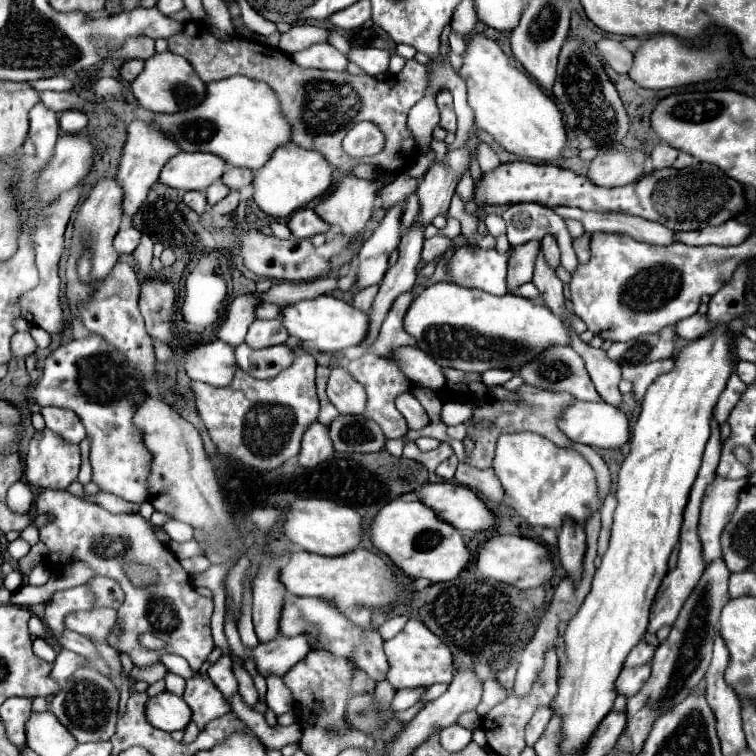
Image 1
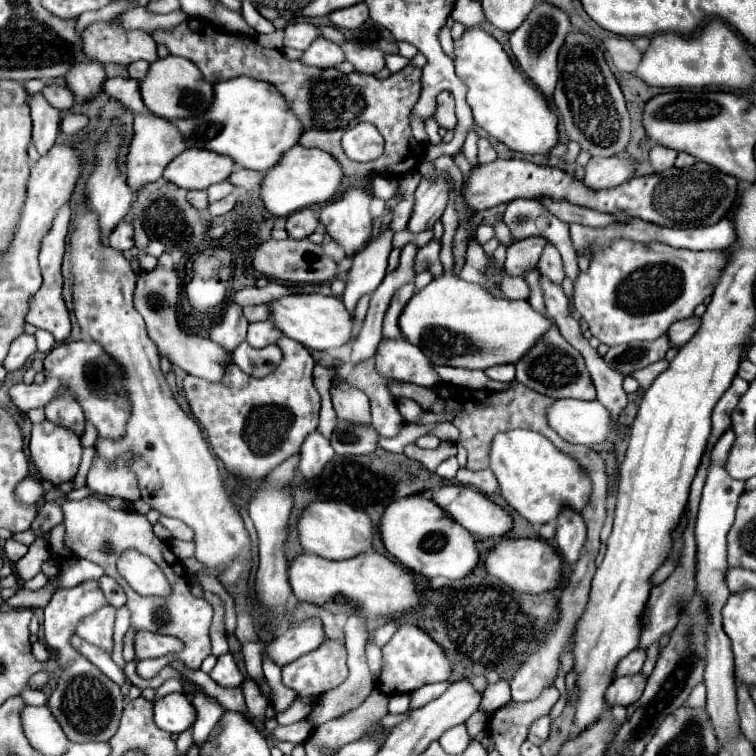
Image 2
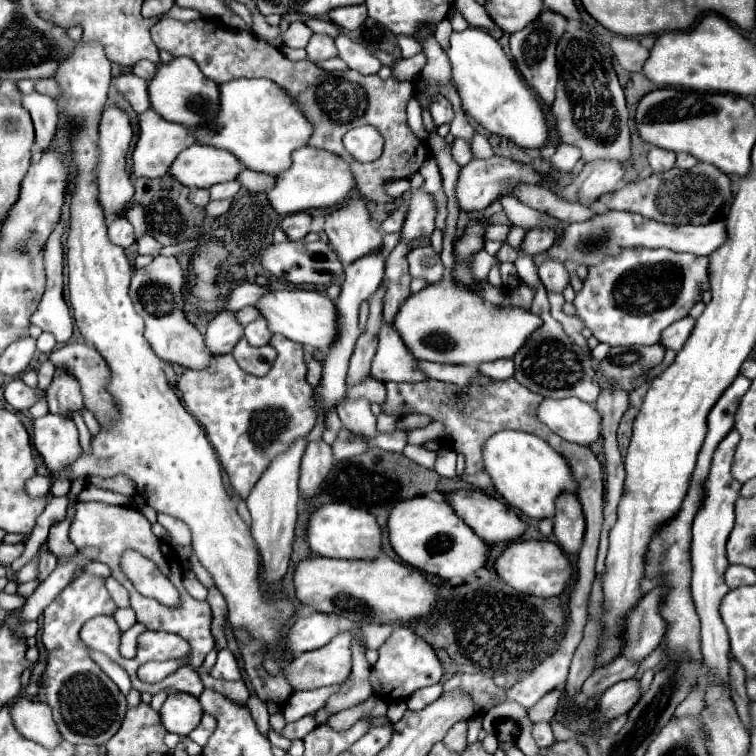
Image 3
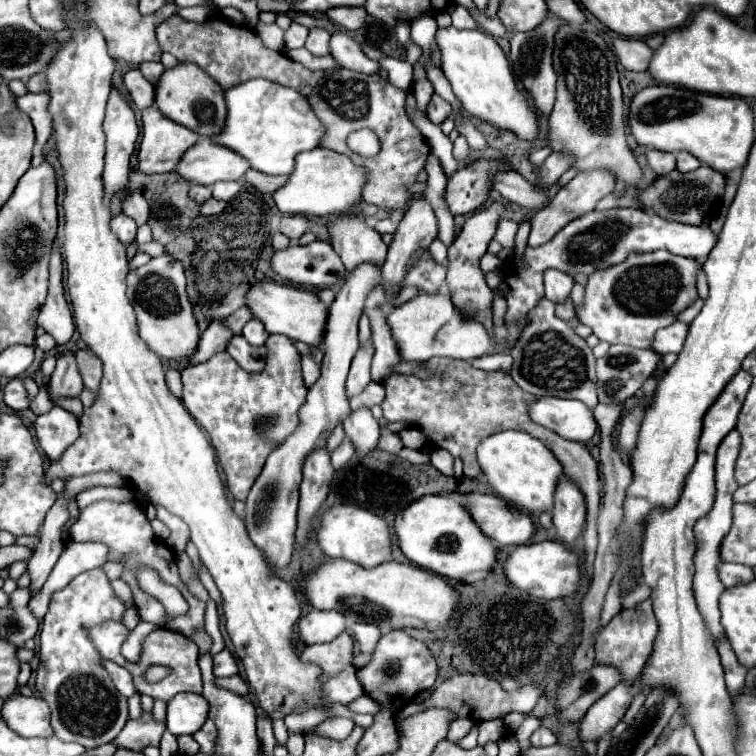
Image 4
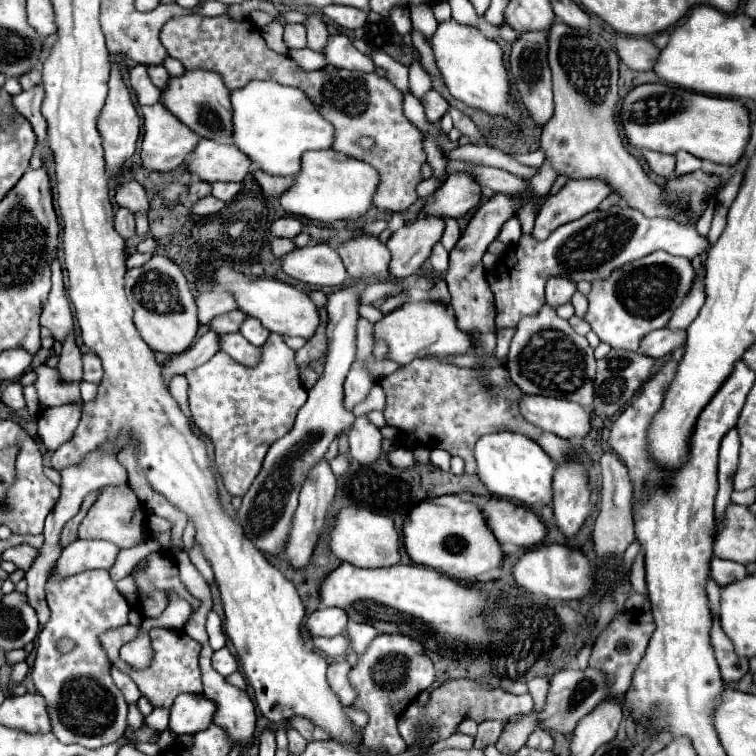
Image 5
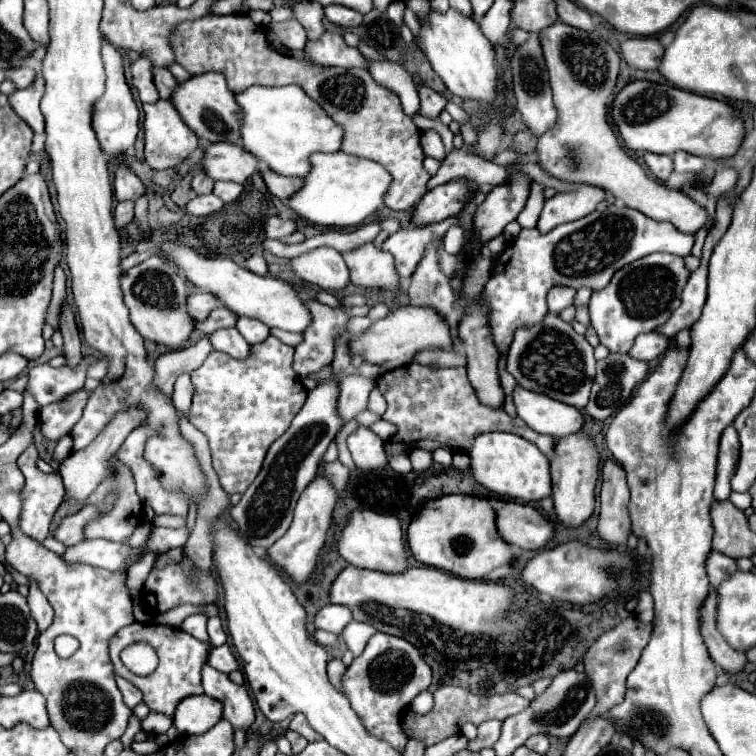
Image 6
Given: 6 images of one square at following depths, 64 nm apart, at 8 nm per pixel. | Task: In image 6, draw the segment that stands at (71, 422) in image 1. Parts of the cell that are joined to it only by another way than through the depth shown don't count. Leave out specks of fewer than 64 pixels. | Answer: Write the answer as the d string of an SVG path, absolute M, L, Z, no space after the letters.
M70 306L64 308L64 318L62 318L62 324L60 324L60 332L64 336L66 366L74 368L74 366L80 364L82 352L80 352L80 334L78 334L78 328L76 328L76 322L74 322Z

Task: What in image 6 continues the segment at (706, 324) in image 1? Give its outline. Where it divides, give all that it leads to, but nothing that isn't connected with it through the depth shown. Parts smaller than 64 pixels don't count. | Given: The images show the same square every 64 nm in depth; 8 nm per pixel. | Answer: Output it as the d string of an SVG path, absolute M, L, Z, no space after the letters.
M648 332L648 334L640 334L636 338L636 344L632 346L632 350L628 352L630 356L636 356L640 360L656 360L658 356L662 356L668 348L672 346L672 340L660 332Z

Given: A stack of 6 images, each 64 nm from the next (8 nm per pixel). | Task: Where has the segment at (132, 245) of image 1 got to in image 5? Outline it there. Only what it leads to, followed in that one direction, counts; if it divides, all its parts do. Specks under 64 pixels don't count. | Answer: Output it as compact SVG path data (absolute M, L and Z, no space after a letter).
M120 208L114 216L114 230L124 238L132 238L136 234L136 226L134 226L134 216L126 210L126 208Z

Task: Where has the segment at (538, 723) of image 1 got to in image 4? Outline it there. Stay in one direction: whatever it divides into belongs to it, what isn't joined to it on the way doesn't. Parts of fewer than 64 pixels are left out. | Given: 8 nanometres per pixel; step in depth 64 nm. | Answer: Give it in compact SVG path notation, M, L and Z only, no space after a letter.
M540 726L540 728L530 736L530 742L532 742L532 746L552 746L552 744L558 742L558 738L556 738L556 734L554 734L550 728Z

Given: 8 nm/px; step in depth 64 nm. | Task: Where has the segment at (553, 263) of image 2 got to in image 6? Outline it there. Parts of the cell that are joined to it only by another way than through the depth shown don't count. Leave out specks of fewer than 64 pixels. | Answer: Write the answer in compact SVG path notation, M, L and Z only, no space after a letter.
M552 286L548 292L548 308L550 312L560 314L564 308L572 306L576 290L570 286Z

